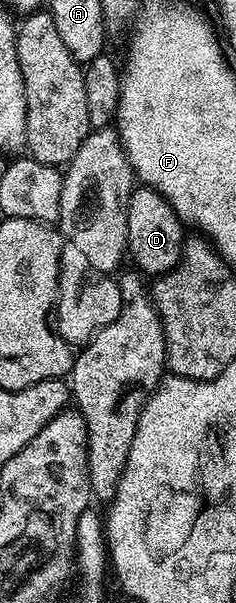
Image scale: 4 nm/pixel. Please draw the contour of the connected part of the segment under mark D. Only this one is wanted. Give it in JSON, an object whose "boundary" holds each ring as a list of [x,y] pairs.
{"boundary":[[[140,184],[129,194],[126,232],[128,233],[127,253],[136,261],[138,266],[136,268],[145,275],[159,276],[170,272],[178,264],[184,247],[186,226],[174,212],[166,196],[162,196],[154,188]]]}

